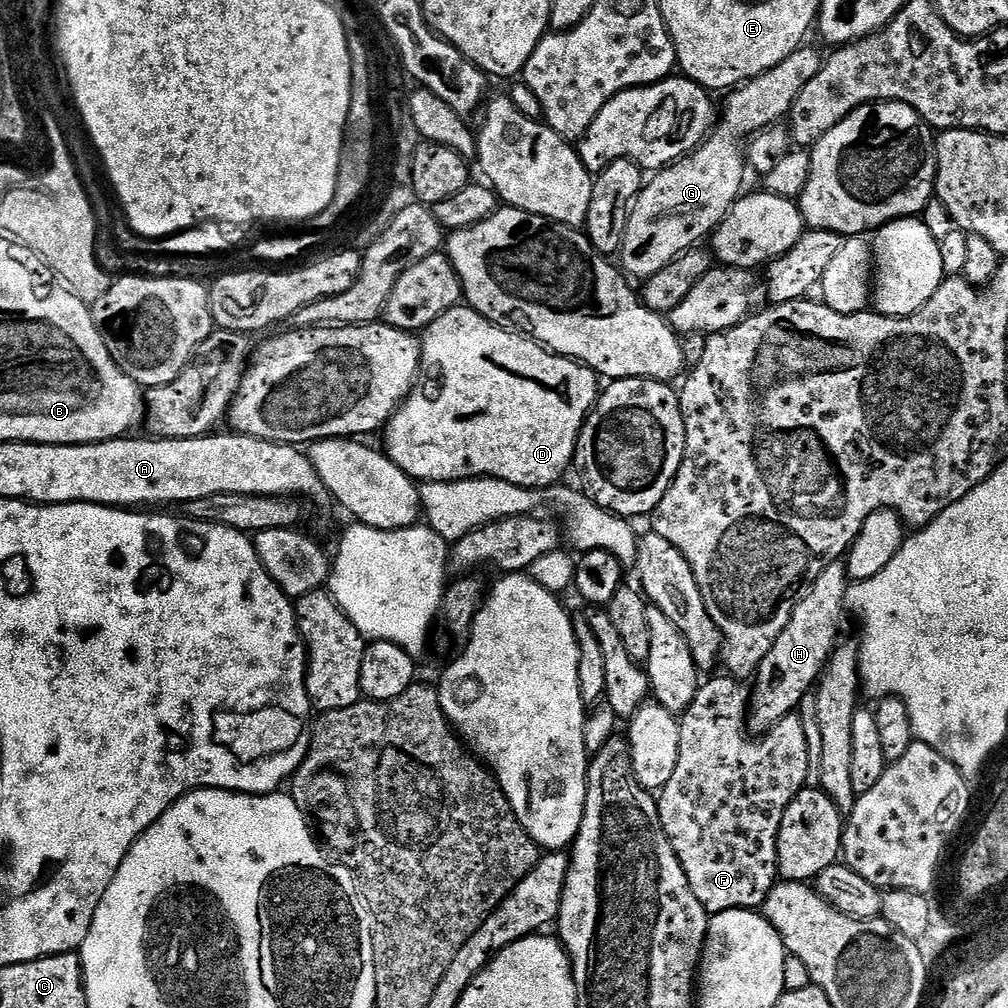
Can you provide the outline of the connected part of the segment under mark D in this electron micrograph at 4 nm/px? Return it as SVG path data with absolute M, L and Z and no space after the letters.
M457 306L446 310L430 326L423 329L420 341L420 377L412 393L404 399L400 409L388 419L383 429L383 451L397 466L417 482L450 482L451 480L505 480L514 486L522 486L529 490L547 490L559 485L567 468L571 469L576 454L576 443L584 420L591 412L598 399L598 377L592 369L579 360L569 360L566 356L558 356L555 352L536 343L535 340L518 332L508 332L505 328L497 328L482 314L467 306Z

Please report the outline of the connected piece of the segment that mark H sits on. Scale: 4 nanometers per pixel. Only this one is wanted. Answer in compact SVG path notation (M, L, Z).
M847 563L831 564L826 566L826 570L822 570L822 574L818 574L798 606L794 606L794 614L790 614L786 630L778 634L778 642L770 646L770 654L762 658L760 667L754 673L756 685L751 685L750 703L746 709L746 727L749 733L769 732L779 720L793 715L805 703L804 695L807 692L809 695L815 689L829 656L841 639L840 615L845 615L846 612L849 587Z

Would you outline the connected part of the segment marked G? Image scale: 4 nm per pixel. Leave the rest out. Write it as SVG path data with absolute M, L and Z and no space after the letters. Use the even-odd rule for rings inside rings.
M801 46L797 52L790 54L786 62L778 62L768 72L756 76L727 93L728 101L722 104L722 115L718 123L713 127L709 137L694 152L677 160L676 163L660 169L645 183L644 188L638 194L638 198L632 204L628 214L628 225L626 226L626 238L622 242L618 253L618 264L629 277L637 276L640 282L648 279L649 276L658 274L662 266L670 266L678 254L682 254L688 248L697 247L703 238L711 237L716 227L724 221L728 211L733 204L740 199L744 184L744 168L746 170L746 148L740 145L740 140L747 141L783 121L791 113L792 103L802 94L802 90L818 74L822 63L822 55L816 48Z

